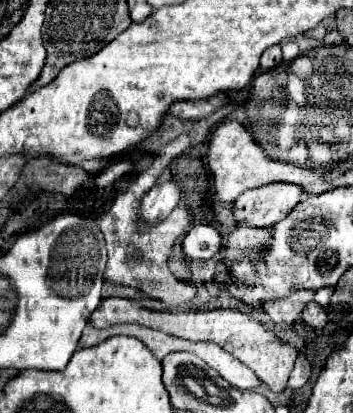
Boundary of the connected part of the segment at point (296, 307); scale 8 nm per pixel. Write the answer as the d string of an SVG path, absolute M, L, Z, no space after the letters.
M297 290L297 292L291 292L283 300L269 300L263 306L265 306L265 310L273 322L293 324L295 320L301 318L303 308L307 306L307 302L313 300L313 296L315 296L313 290Z

